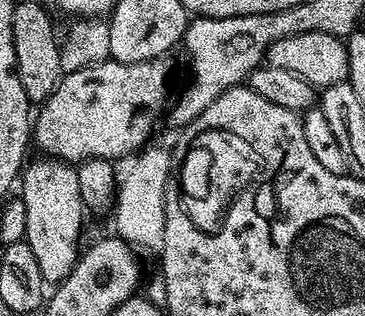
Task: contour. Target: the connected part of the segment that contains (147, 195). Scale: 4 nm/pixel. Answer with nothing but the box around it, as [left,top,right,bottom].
[114,146,169,251]

